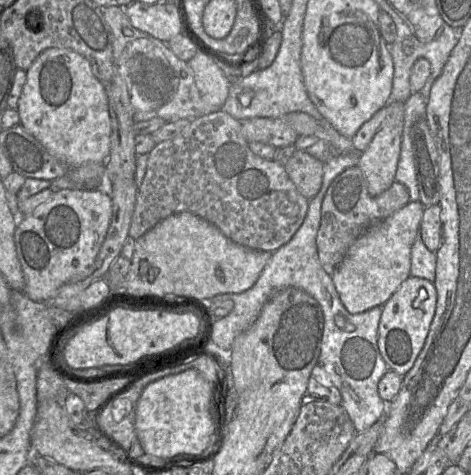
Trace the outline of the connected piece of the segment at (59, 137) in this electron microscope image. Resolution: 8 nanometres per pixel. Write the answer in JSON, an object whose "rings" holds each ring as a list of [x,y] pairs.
{"rings":[[[48,48],[34,60],[26,76],[17,109],[20,125],[69,167],[105,163],[111,136],[108,99],[89,61],[71,49]]]}

